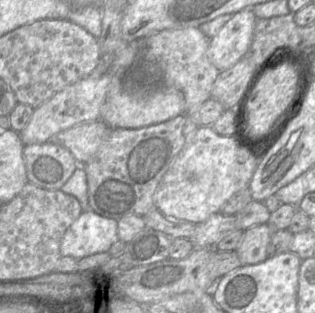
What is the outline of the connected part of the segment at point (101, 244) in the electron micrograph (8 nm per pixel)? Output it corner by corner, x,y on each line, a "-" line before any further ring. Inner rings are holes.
84,211
66,230
60,243
60,255
76,260
97,253
108,252
119,240
118,220

